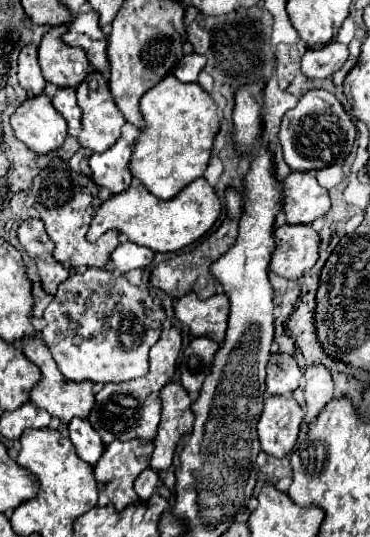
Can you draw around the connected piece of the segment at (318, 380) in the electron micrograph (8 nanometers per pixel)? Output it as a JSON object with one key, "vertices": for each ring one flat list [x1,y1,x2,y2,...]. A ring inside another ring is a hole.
{"vertices":[[313,364,305,370,305,402,307,402,307,422,313,422,321,408,333,398,331,372,323,364]]}

